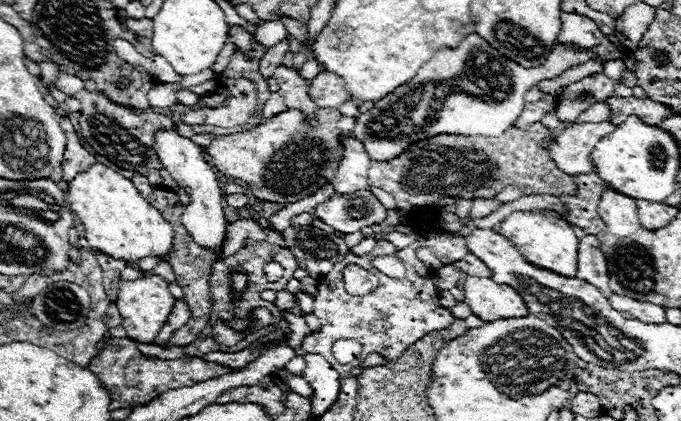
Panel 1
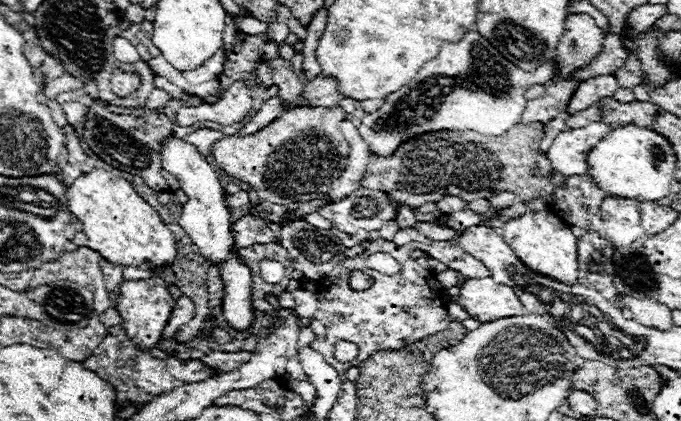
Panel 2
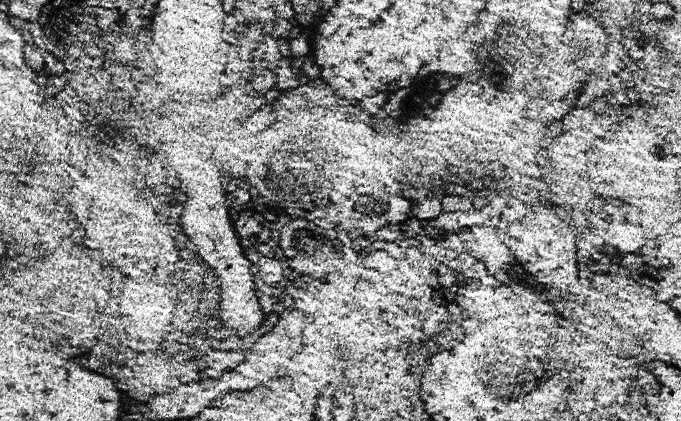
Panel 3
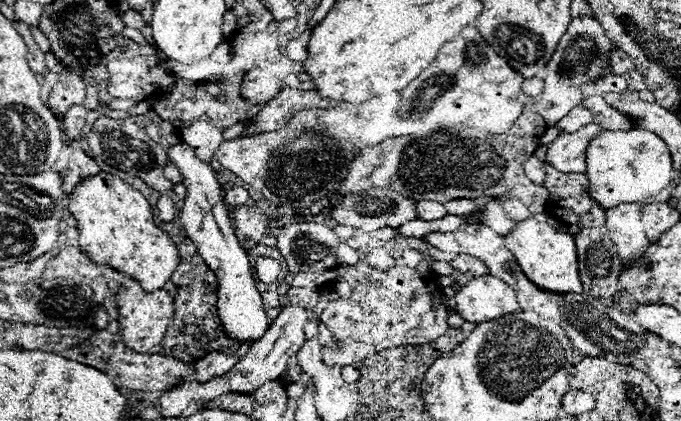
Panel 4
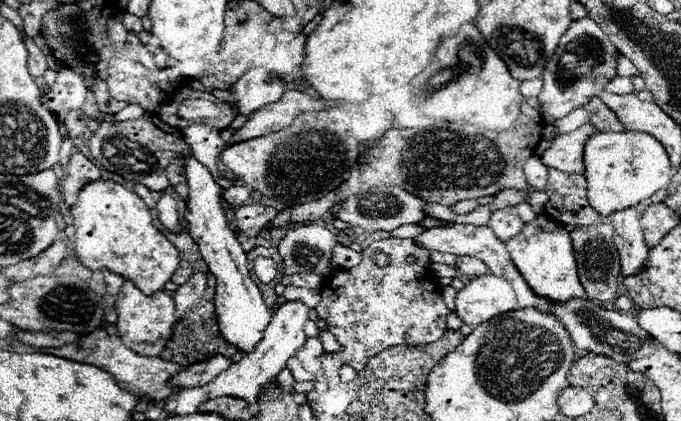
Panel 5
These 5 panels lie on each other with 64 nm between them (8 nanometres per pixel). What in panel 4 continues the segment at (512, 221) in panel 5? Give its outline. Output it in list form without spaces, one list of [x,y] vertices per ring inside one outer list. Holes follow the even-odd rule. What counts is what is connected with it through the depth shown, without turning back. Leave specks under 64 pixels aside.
[[[493,197],[486,206],[480,208],[482,210],[482,216],[480,216],[482,224],[492,226],[492,230],[496,230],[500,236],[506,234],[506,232],[510,232],[512,226],[516,226],[516,222],[512,222],[512,220],[508,220],[504,216],[504,210],[502,210],[503,200],[502,197]]]

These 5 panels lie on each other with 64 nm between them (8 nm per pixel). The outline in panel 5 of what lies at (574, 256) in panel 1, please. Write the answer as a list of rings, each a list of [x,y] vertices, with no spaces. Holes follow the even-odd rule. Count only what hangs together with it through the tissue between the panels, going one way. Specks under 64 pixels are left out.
[[[540,214],[534,220],[526,222],[522,226],[522,232],[506,242],[506,248],[512,254],[516,268],[520,270],[520,274],[524,274],[524,280],[528,282],[528,286],[532,286],[536,294],[552,300],[586,298],[586,292],[578,280],[578,266],[574,258],[572,238],[570,232],[564,228],[564,224]]]

